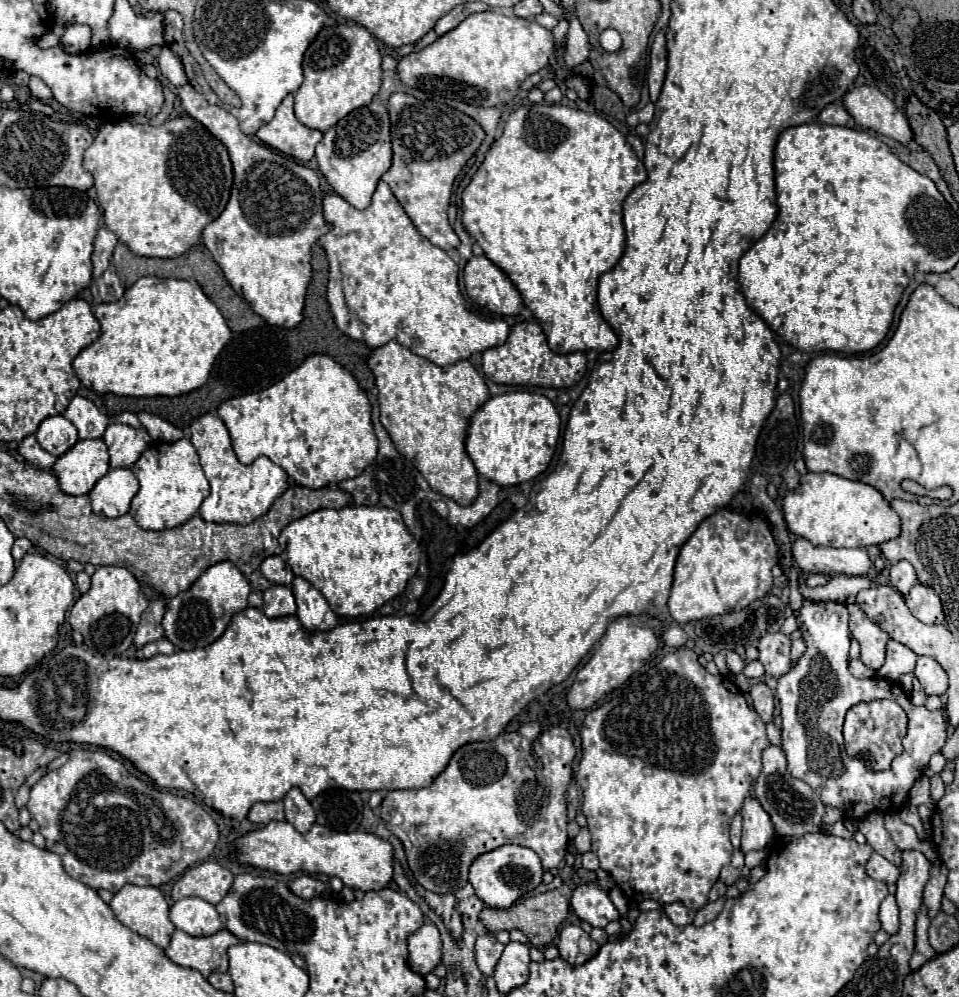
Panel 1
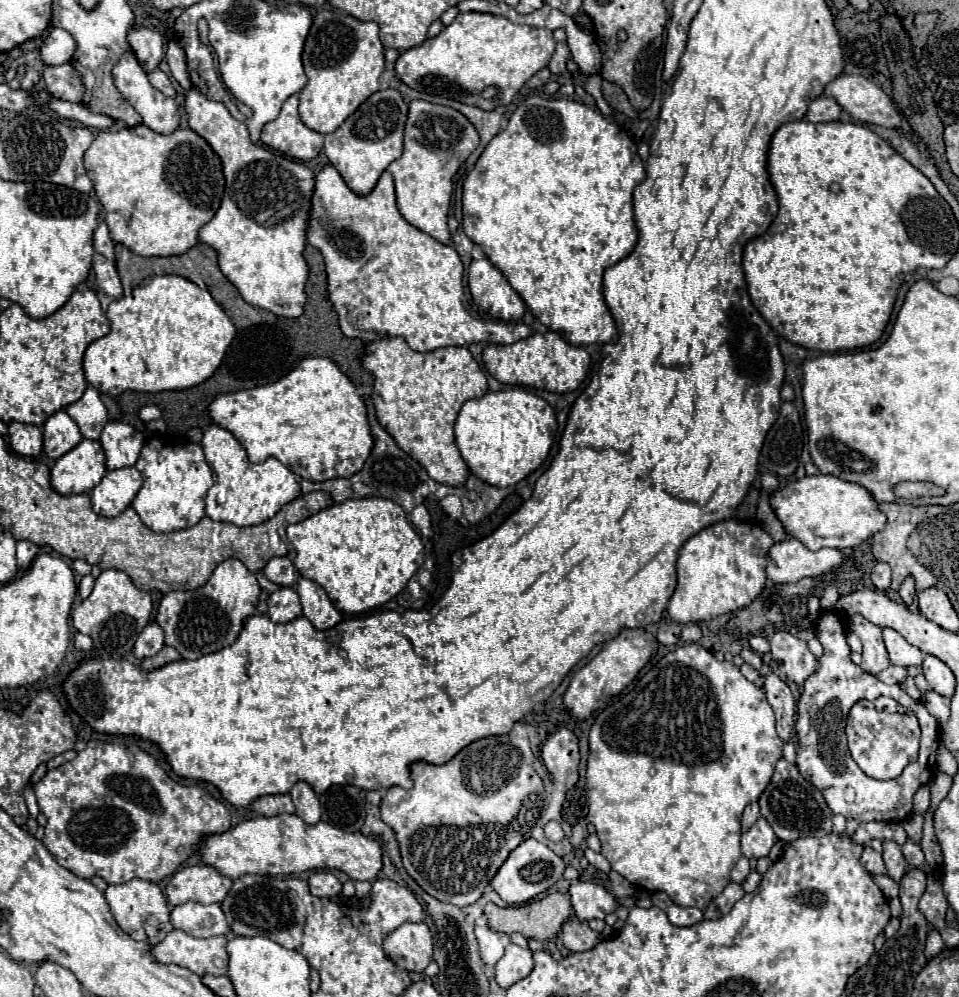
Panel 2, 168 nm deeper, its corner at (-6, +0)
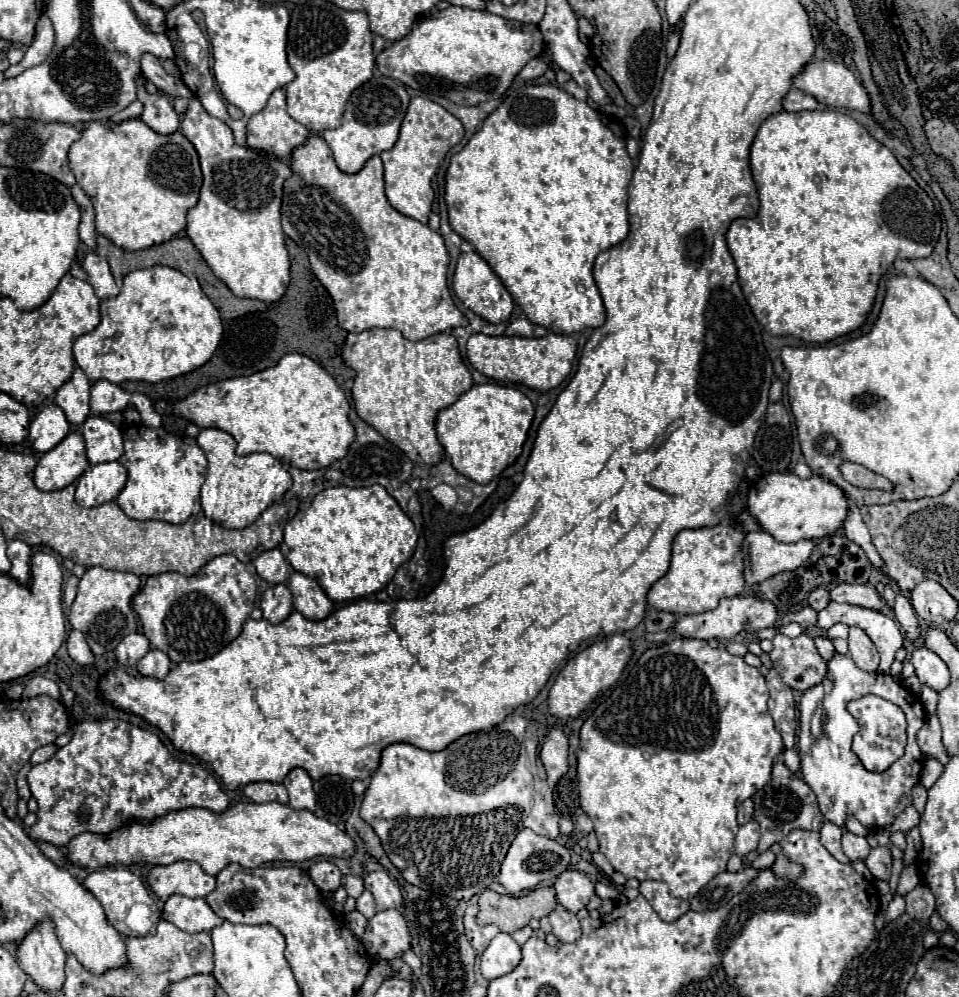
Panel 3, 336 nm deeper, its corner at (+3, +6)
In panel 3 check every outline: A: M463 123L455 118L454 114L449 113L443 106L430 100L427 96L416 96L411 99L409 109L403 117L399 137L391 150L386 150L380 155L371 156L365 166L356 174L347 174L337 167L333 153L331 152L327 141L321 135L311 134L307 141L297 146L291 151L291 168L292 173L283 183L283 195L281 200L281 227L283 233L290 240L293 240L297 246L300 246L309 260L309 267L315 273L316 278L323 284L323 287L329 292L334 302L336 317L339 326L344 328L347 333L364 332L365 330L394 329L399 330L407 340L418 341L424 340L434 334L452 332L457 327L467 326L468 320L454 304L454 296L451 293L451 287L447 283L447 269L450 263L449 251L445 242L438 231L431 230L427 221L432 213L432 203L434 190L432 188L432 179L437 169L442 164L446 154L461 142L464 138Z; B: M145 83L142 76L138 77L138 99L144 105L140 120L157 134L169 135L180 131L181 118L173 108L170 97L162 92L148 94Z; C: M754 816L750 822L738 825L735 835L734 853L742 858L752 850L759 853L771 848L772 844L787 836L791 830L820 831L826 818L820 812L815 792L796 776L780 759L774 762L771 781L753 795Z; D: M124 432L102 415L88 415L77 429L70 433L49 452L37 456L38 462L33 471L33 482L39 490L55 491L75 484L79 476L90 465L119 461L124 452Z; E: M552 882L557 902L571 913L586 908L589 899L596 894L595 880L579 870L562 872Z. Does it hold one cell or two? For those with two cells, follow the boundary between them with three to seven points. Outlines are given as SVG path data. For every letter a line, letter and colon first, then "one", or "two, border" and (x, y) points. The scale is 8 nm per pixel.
A: two, border (380, 155), (383, 167), (383, 189), (386, 199), (401, 213), (414, 217), (426, 224)
B: one
C: two, border (753, 819), (758, 823), (760, 833), (756, 849)
D: two, border (78, 429), (84, 441), (86, 459), (89, 465)
E: one

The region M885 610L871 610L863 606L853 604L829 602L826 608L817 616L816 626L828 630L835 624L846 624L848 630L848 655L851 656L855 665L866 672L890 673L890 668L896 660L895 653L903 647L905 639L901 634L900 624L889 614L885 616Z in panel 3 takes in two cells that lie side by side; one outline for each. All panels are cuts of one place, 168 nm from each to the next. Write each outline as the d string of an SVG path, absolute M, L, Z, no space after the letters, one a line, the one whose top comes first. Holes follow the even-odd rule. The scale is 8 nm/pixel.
M829 602L817 616L816 626L828 630L835 624L846 624L847 627L861 628L877 648L880 655L878 672L890 673L896 660L895 653L903 647L905 639L901 634L900 624L885 610L871 610L853 604Z
M852 626L848 630L848 655L855 665L866 672L878 671L880 655L869 636L861 628Z

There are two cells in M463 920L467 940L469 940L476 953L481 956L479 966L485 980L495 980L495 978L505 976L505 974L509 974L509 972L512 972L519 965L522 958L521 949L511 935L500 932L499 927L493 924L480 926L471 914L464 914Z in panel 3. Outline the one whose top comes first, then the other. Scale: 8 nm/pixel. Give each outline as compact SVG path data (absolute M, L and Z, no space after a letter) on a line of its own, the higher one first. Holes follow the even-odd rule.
M464 914L463 920L467 940L469 940L476 953L481 955L487 949L494 936L500 933L499 927L493 924L480 926L471 914Z
M500 932L494 936L480 956L481 974L485 980L490 981L512 972L521 962L522 953L511 935Z

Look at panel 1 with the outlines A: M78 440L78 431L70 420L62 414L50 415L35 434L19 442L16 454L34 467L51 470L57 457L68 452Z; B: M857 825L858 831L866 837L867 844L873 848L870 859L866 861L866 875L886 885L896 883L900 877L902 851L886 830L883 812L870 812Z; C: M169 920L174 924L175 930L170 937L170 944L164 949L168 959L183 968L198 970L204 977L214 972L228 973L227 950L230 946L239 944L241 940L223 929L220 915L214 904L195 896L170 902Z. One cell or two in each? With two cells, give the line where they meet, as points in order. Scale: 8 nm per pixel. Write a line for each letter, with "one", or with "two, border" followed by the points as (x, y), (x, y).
A: two, border (35, 434), (36, 441), (56, 457)
B: two, border (873, 851), (883, 855), (899, 867)
C: two, border (175, 929), (181, 929), (194, 936), (210, 935), (223, 929)

